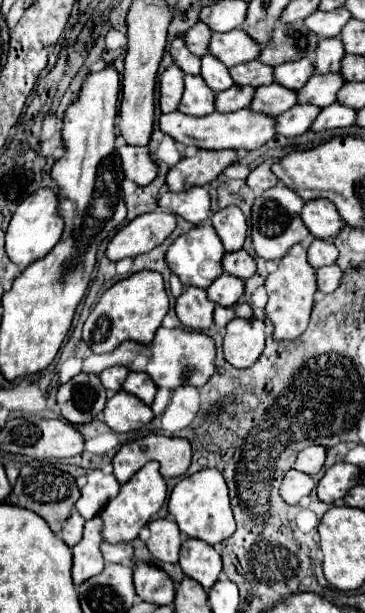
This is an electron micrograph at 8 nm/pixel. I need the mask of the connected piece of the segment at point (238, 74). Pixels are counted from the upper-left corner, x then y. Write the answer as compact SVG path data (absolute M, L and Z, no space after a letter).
M254 59L254 61L240 63L240 65L232 67L230 75L232 75L236 85L260 87L260 85L268 85L274 81L274 67L268 67L262 61Z

